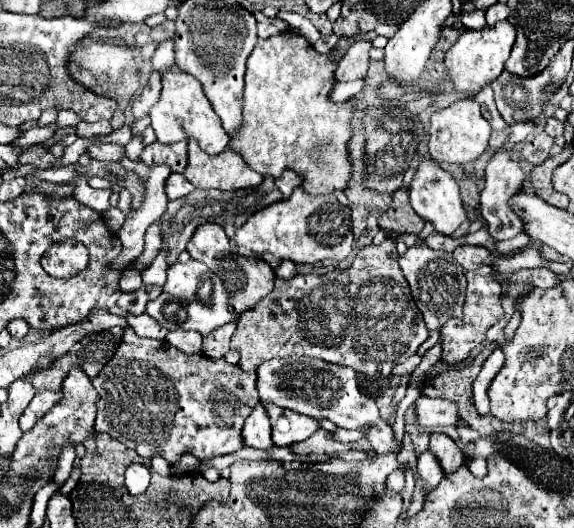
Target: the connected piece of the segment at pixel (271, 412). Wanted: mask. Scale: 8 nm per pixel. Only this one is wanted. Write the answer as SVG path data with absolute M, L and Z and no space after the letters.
M266 404L266 412L272 422L272 440L276 446L290 446L294 442L306 440L320 428L316 418L278 408L274 404Z

